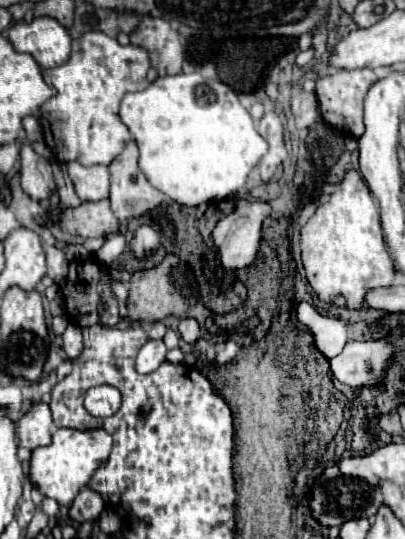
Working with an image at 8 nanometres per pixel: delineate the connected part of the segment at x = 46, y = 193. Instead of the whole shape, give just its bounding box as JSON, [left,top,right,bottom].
[20,145,56,201]

